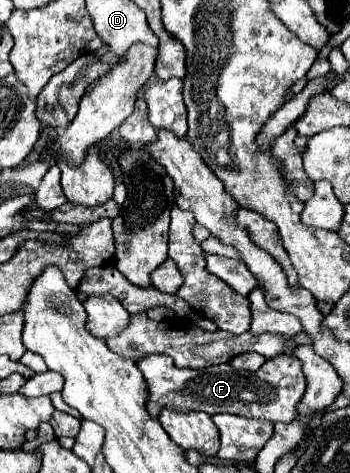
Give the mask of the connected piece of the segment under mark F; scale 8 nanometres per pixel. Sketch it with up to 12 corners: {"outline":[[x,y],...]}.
{"outline":[[292,355],[230,363],[136,363],[148,413],[164,407],[292,423],[306,379]]}

